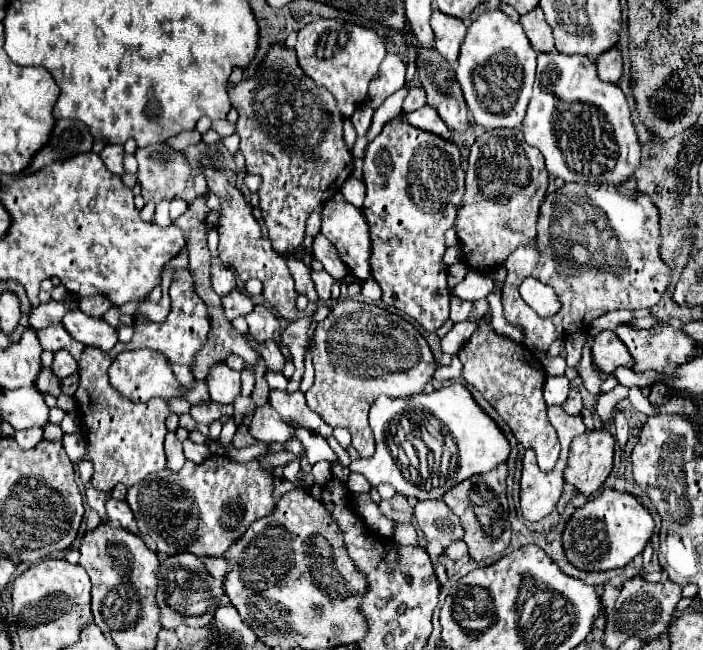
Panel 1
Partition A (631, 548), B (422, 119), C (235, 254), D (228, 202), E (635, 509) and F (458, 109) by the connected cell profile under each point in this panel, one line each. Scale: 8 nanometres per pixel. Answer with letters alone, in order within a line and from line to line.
A E
B
C D
F

